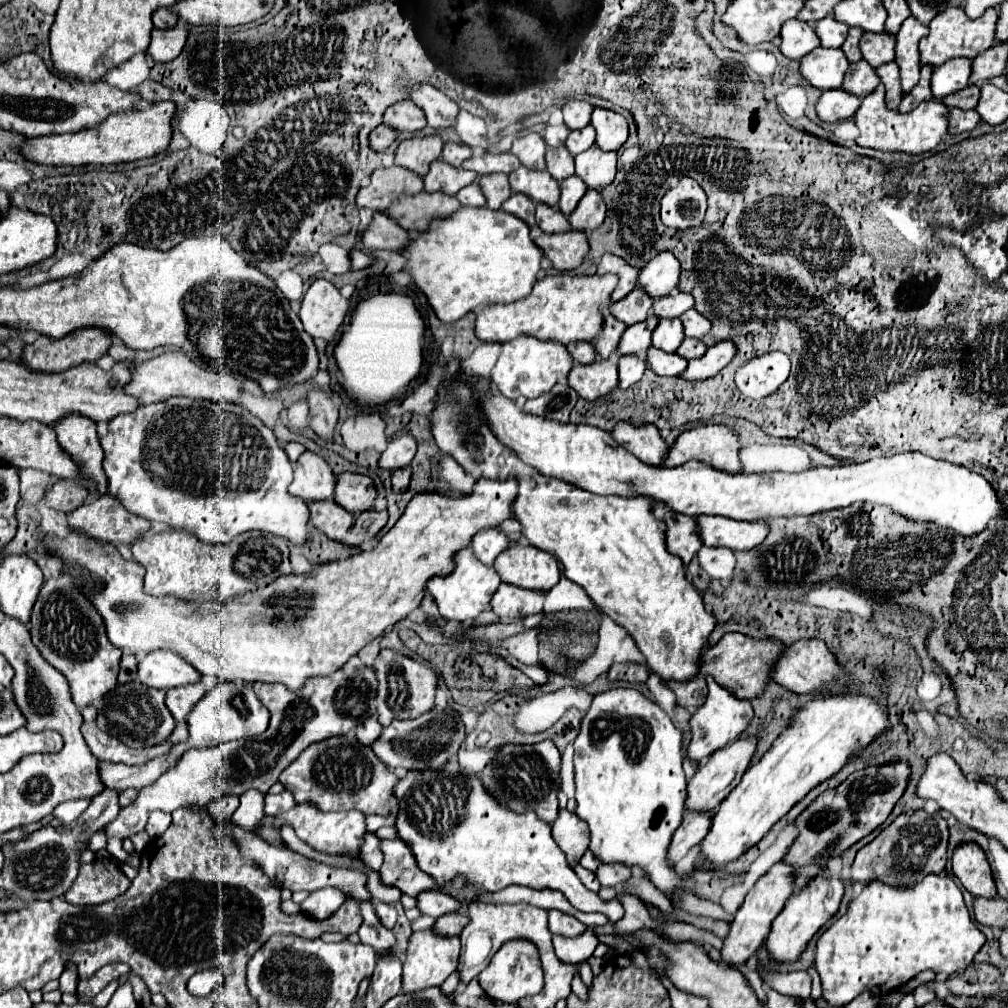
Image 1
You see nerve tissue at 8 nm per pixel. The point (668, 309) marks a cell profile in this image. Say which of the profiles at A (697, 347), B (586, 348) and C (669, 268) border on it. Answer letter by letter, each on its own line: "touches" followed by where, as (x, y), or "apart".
A: apart
B: apart
C: touches (667, 294)

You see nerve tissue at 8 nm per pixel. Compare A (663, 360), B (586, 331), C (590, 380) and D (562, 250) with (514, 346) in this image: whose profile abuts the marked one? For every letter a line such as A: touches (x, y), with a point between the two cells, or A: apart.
A: apart
B: touches (536, 337)
C: touches (569, 370)
D: apart

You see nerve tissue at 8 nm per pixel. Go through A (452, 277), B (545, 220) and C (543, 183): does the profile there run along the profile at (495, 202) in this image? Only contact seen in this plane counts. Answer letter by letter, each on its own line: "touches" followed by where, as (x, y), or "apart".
A: touches (491, 208)
B: apart
C: touches (509, 183)

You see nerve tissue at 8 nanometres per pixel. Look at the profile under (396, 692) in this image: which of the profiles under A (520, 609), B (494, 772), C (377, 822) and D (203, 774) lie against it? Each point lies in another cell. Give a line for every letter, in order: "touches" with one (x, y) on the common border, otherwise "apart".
A: apart
B: apart
C: apart
D: touches (376, 690)

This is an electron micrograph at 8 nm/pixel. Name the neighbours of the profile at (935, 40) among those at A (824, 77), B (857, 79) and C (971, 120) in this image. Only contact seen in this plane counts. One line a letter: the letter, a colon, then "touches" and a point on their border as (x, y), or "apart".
A: apart
B: apart
C: apart

